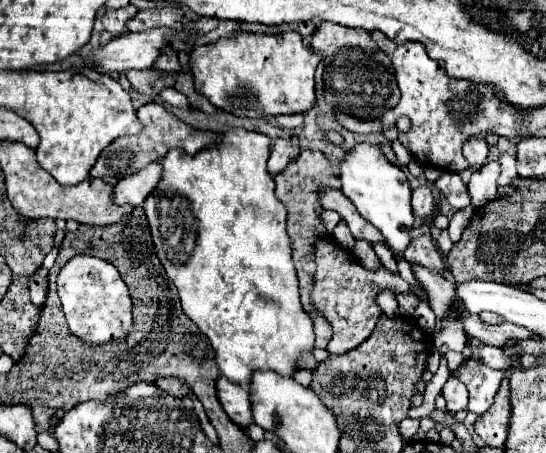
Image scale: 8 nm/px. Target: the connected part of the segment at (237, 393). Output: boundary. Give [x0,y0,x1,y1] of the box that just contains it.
[217,377,253,429]

